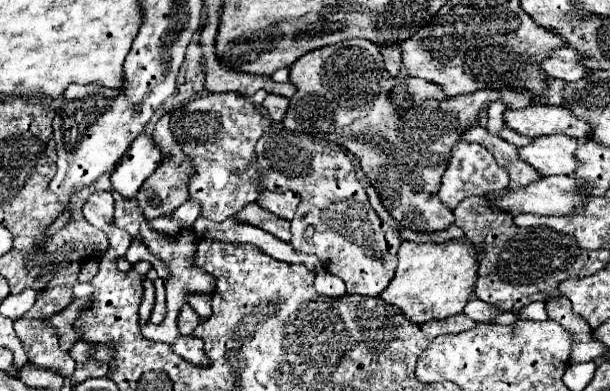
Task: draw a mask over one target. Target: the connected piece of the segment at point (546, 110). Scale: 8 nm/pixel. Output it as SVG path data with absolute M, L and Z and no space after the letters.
M528 105L520 111L506 111L504 121L514 131L528 135L528 137L540 137L540 135L568 135L578 141L586 141L592 135L592 127L578 119L570 109L566 107L552 107L552 105Z

